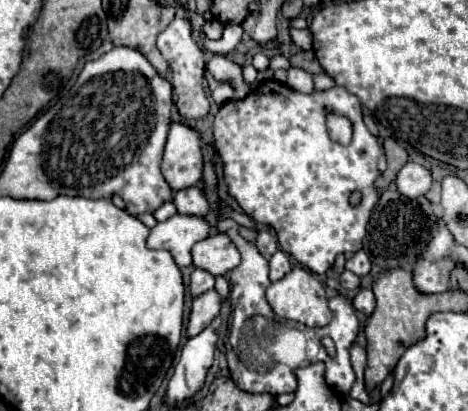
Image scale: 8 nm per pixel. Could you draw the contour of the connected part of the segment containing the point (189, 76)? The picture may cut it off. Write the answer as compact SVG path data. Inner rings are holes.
M176 18L164 32L158 36L158 50L168 60L172 70L172 88L176 94L176 108L186 118L202 118L210 112L210 102L202 88L204 80L204 52L192 40L192 28L186 18Z

